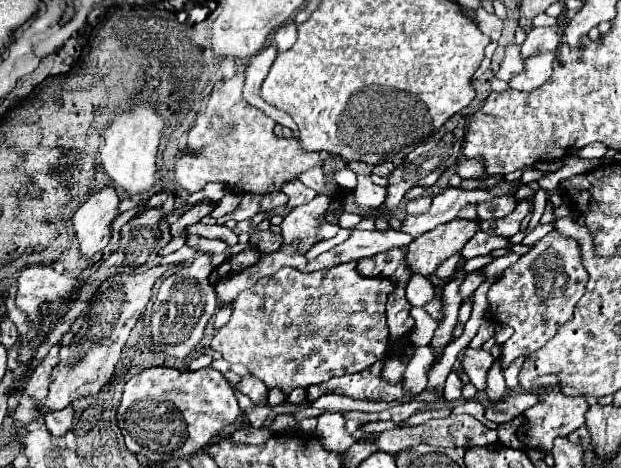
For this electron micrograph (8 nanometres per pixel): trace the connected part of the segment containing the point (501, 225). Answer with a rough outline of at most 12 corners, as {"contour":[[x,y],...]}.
{"contour":[[522,200],[514,212],[498,220],[482,220],[480,230],[494,236],[514,236],[532,210]]}

